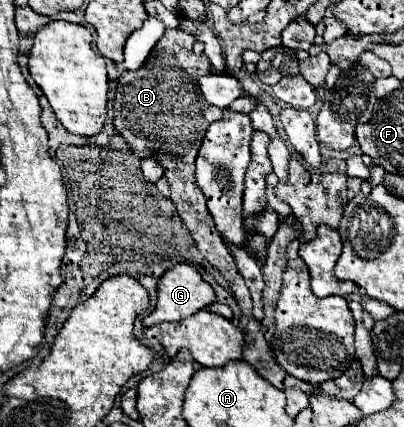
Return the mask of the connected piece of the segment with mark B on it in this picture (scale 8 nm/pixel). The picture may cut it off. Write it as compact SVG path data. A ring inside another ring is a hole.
M182 28L166 30L166 36L154 46L150 52L150 58L146 60L146 66L142 70L126 70L118 80L116 80L116 90L112 96L114 102L114 128L116 132L124 138L124 142L138 154L138 160L144 158L154 158L156 162L162 164L164 174L170 182L170 192L172 192L172 202L176 204L176 210L180 218L186 222L192 238L196 240L198 250L202 256L220 270L220 274L228 280L230 290L234 292L234 298L242 310L242 318L238 328L244 332L246 344L244 344L244 358L256 366L256 370L276 388L286 390L290 386L304 390L306 394L314 392L314 384L302 382L296 378L290 378L282 366L276 364L276 358L268 346L268 342L262 336L260 322L252 318L252 298L248 292L248 286L244 284L244 278L238 274L238 268L234 266L234 258L230 258L230 252L226 244L222 242L214 222L210 220L208 208L206 208L206 198L198 190L196 184L196 168L194 160L200 150L200 142L204 138L206 126L212 120L222 118L224 110L218 106L210 106L202 94L198 94L198 84L196 80L202 74L212 74L212 64L206 56L196 56L192 52L196 38Z

